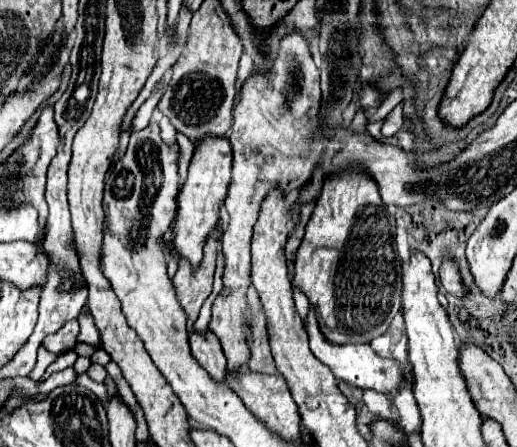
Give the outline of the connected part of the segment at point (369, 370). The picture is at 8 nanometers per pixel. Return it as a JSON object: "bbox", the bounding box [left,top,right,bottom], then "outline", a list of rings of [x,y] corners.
{"bbox":[304,309,404,395],"outline":[[[310,309],[310,315],[308,315],[304,327],[306,327],[306,333],[310,337],[312,353],[316,355],[316,359],[320,359],[324,365],[328,365],[332,369],[336,379],[346,381],[346,383],[356,385],[356,387],[362,387],[362,389],[374,389],[374,391],[380,391],[386,395],[394,395],[402,387],[404,373],[396,365],[394,359],[378,357],[370,345],[328,345],[328,341],[324,341],[324,335],[320,333],[320,329],[316,325],[316,315],[312,313],[312,309]]]}

